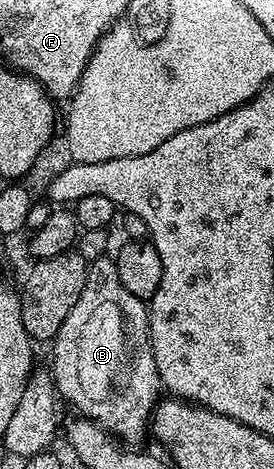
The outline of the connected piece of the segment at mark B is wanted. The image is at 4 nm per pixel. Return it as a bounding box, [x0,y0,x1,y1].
[51,254,163,445]

